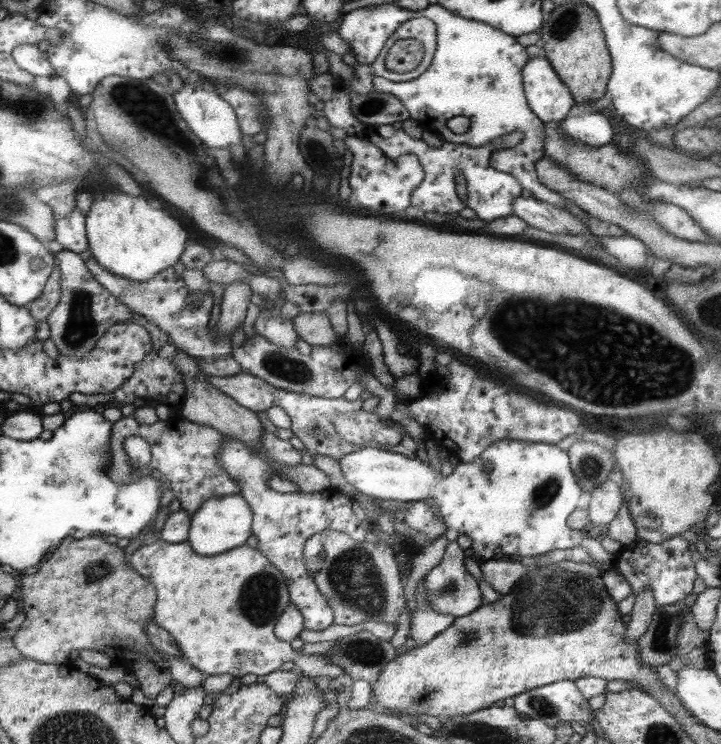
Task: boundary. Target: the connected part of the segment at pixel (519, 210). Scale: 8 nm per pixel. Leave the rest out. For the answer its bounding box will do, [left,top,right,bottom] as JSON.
[513,197,589,234]

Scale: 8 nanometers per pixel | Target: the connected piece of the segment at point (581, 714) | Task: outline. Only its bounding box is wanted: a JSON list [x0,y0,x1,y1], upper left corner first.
[514,680,593,728]

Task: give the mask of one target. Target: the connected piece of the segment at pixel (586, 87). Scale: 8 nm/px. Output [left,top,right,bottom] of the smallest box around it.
[540,3,614,104]

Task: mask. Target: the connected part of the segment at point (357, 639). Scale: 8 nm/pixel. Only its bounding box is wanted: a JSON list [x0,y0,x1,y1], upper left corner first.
[321,630,400,683]

